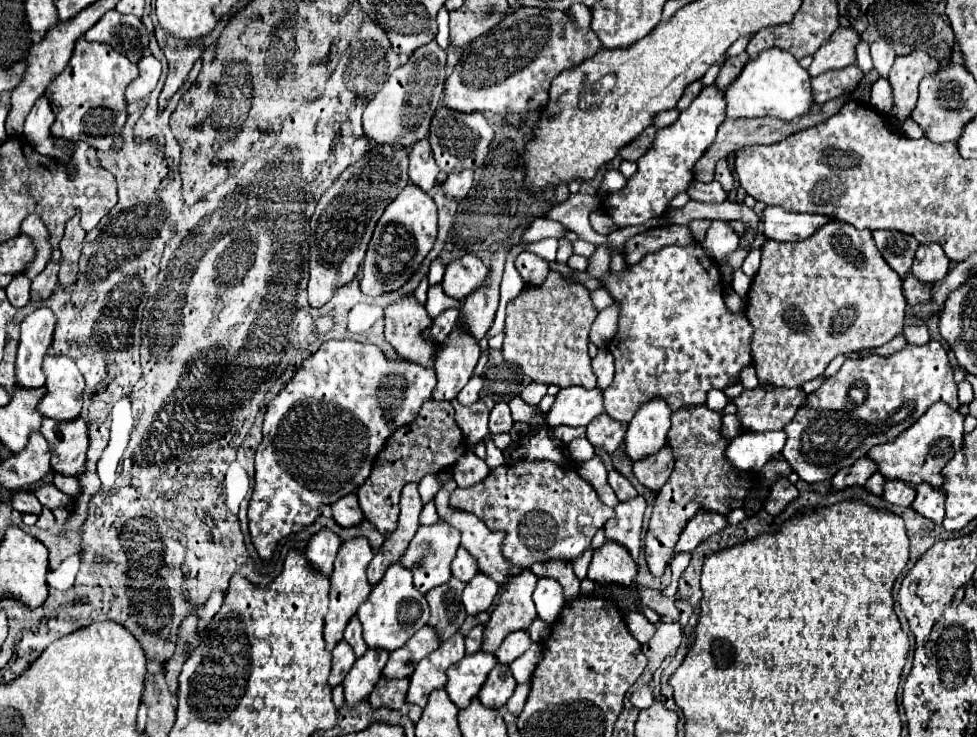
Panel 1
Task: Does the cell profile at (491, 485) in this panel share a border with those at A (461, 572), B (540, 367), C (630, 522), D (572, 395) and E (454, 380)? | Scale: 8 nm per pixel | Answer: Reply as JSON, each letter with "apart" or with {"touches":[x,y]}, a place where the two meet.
{"A":"apart","B":"apart","C":{"touches":[610,517]},"D":"apart","E":"apart"}

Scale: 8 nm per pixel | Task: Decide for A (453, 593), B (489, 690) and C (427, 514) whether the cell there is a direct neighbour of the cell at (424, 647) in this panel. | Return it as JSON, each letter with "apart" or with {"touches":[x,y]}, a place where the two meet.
{"A":{"touches":[435,630]},"B":"apart","C":"apart"}

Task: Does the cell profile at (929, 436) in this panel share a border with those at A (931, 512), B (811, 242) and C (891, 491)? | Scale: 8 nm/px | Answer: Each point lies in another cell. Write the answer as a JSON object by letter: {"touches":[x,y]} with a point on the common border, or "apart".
{"A":{"touches":[928,484]},"B":"apart","C":{"touches":[902,481]}}

